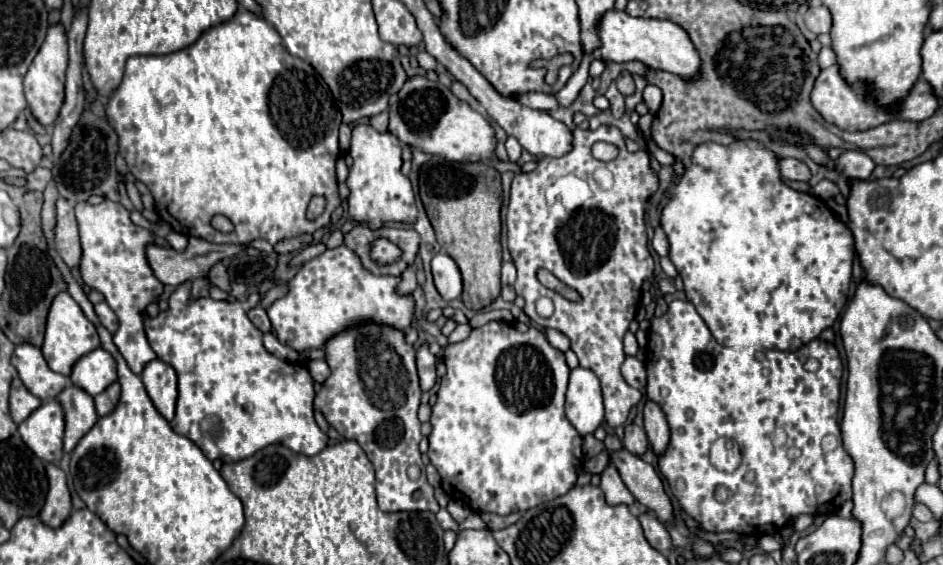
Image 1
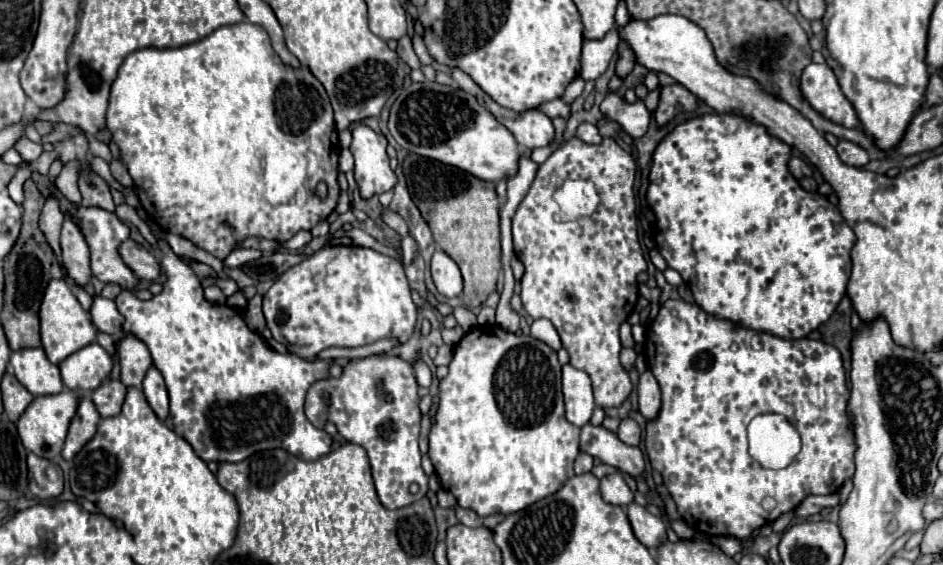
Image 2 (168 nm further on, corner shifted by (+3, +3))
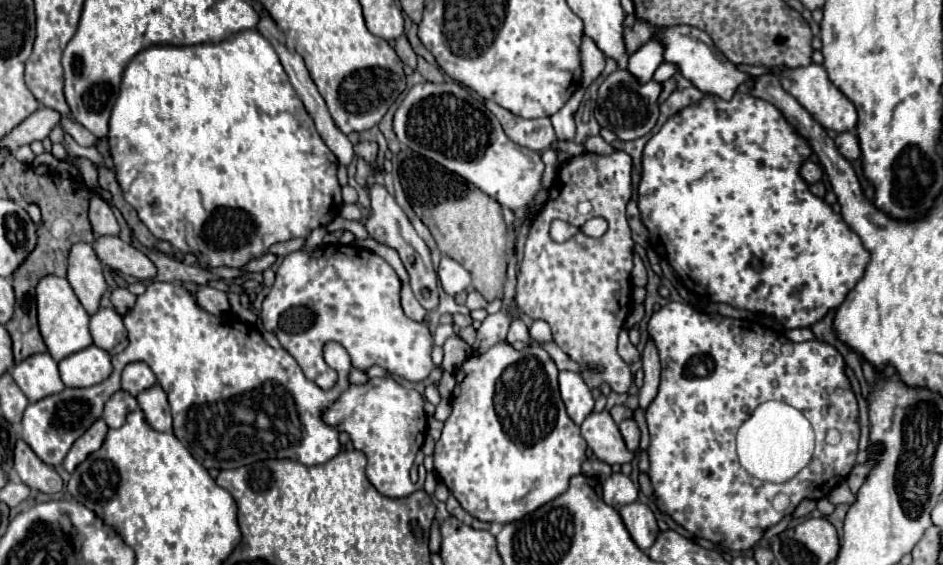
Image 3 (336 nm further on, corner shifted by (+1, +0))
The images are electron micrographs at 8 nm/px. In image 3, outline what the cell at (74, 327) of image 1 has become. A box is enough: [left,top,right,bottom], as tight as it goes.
[37,275,93,363]

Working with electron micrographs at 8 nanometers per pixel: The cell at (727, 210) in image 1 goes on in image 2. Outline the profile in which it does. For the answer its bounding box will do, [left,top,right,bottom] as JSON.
[647,114,855,340]

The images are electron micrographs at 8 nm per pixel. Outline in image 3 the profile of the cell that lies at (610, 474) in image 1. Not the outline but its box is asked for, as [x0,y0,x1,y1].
[603,473,637,509]

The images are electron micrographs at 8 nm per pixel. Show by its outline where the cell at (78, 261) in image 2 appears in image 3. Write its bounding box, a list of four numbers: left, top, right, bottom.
[67,243,107,315]

